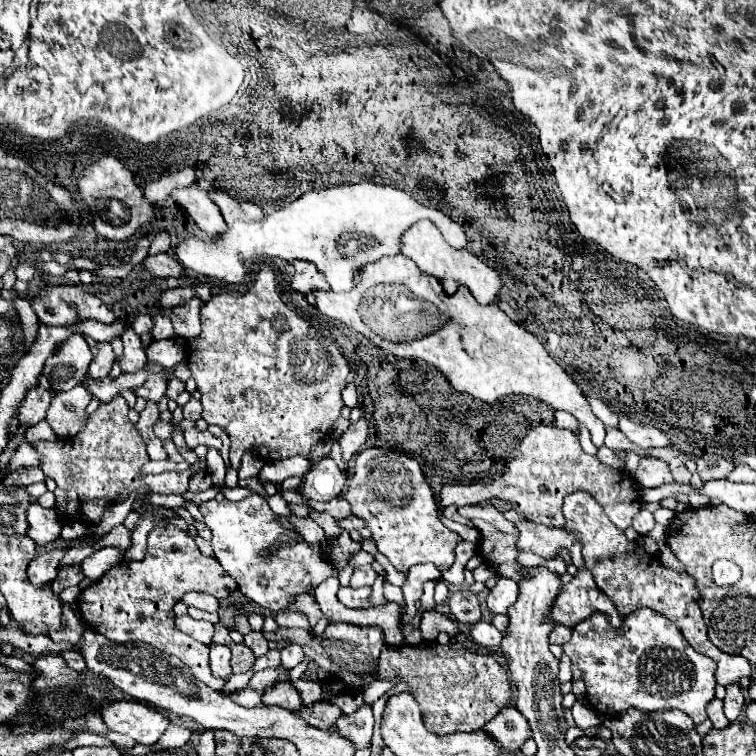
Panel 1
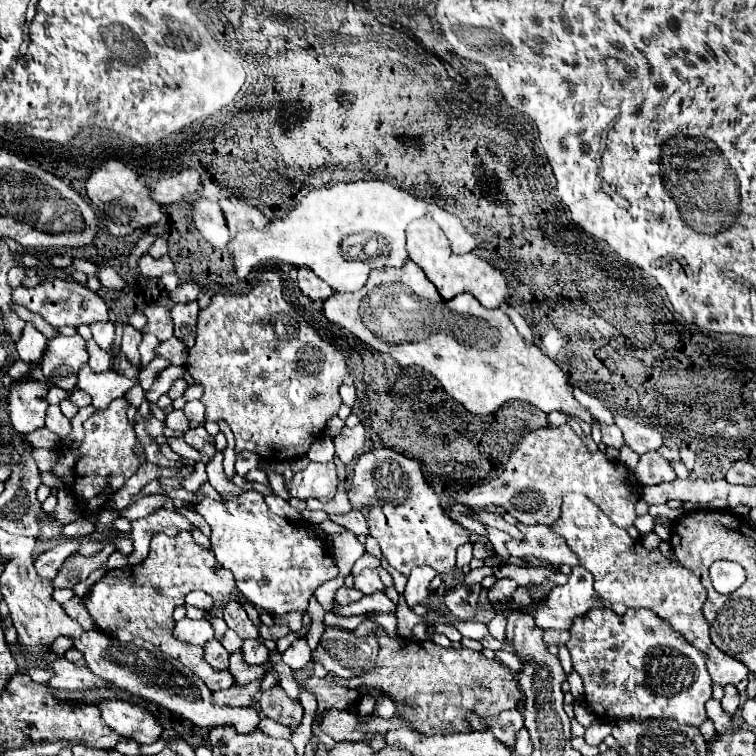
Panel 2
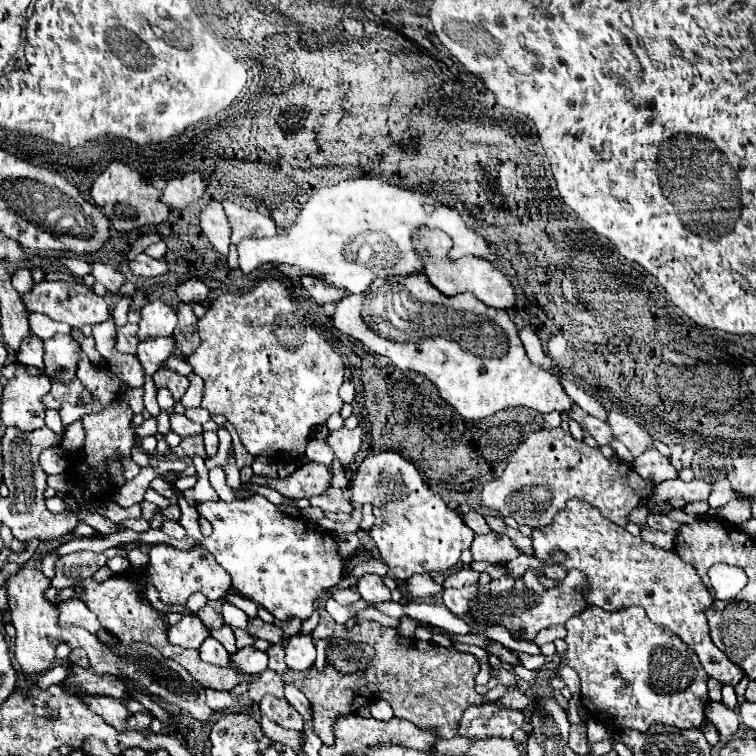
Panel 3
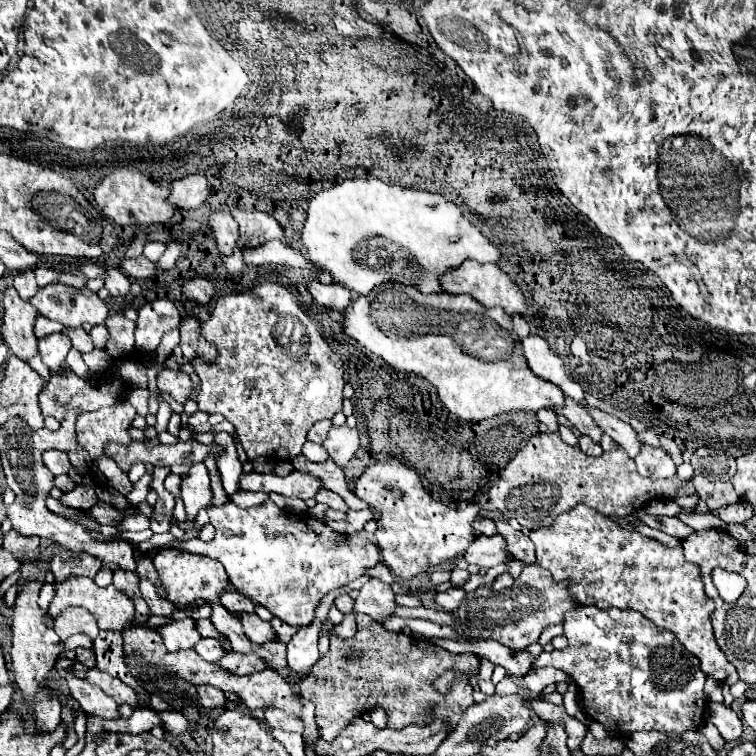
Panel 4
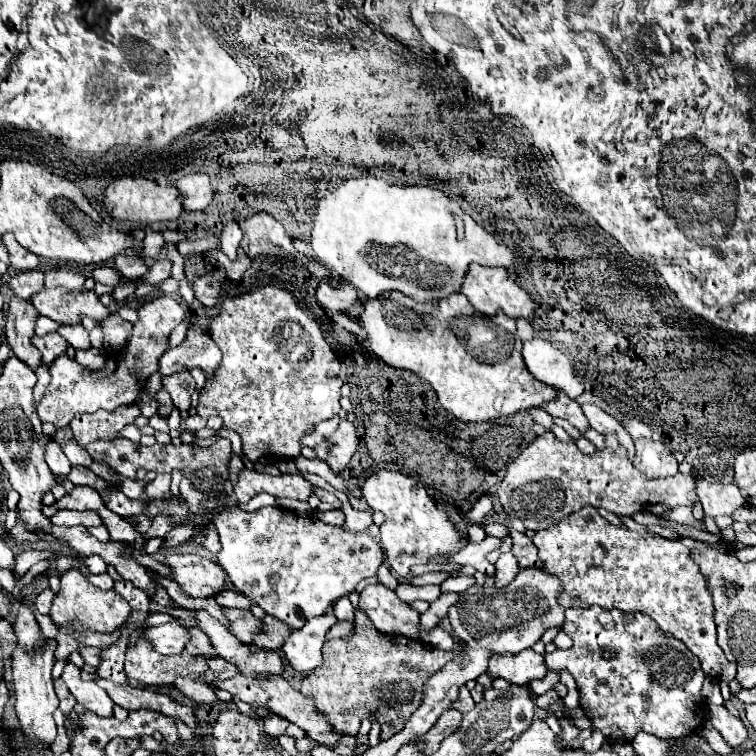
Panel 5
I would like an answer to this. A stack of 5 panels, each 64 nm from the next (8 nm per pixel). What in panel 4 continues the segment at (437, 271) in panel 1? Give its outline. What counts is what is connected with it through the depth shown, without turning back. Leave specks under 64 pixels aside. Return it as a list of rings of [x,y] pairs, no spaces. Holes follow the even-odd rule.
[[[466,260],[460,268],[456,268],[454,272],[448,272],[446,276],[442,276],[440,282],[442,282],[446,292],[450,292],[450,294],[470,294],[484,308],[502,306],[508,316],[526,314],[526,310],[528,310],[522,290],[496,264],[480,264],[476,260]]]

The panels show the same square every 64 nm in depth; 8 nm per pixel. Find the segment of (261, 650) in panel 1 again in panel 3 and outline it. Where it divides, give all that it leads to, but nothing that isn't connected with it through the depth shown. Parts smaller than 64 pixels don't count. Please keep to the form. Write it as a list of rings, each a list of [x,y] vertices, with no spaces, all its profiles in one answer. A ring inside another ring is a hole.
[[[248,646],[248,648],[238,650],[236,654],[230,654],[230,666],[246,674],[256,674],[268,668],[268,654]]]

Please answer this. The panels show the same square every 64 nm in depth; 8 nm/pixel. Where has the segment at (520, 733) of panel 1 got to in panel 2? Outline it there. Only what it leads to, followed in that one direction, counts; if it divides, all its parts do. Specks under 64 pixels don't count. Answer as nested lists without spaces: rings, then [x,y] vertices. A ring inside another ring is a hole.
[[[508,710],[508,712],[500,712],[496,716],[488,716],[488,718],[480,718],[476,712],[468,712],[466,722],[470,724],[472,732],[490,730],[500,742],[508,744],[510,748],[514,746],[516,732],[520,728],[524,728],[524,718],[522,718],[520,710]]]

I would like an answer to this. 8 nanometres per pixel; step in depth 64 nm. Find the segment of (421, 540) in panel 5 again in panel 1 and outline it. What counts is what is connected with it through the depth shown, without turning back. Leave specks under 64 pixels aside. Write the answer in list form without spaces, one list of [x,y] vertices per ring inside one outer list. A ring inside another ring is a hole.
[[[386,448],[362,450],[356,456],[354,474],[344,496],[352,506],[352,514],[366,520],[372,540],[396,570],[408,572],[414,564],[432,562],[444,572],[454,564],[454,548],[462,538],[442,524],[434,492],[414,458]]]

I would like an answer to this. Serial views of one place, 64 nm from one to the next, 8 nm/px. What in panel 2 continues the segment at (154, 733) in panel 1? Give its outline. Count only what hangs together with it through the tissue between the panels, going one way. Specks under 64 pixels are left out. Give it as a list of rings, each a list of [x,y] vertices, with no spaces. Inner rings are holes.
[[[102,700],[98,702],[98,708],[112,730],[122,736],[132,736],[138,744],[154,744],[162,734],[158,720],[142,706],[124,700]]]

